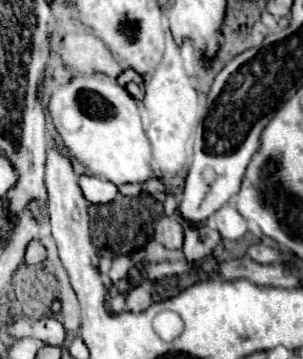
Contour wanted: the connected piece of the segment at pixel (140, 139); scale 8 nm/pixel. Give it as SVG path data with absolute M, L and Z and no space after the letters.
M71 77L71 81L67 85L55 89L51 93L47 111L49 111L55 131L59 133L61 143L95 177L107 179L107 181L115 183L117 187L121 187L125 183L143 183L153 177L151 145L149 145L149 139L147 139L143 125L141 125L137 101L119 83L103 81L97 77Z

